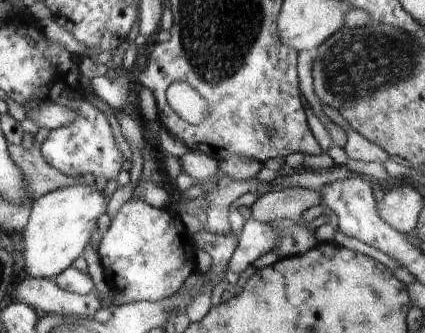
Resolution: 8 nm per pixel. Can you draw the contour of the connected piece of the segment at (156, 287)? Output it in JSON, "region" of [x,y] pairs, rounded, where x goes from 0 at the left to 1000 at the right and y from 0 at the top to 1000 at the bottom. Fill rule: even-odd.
{"region":[[[311,592],[268,646],[259,682],[235,718],[228,760],[245,811],[245,844],[261,871],[292,886],[306,907],[367,907],[416,883],[461,817],[454,766],[464,748],[456,706],[433,682],[421,646],[388,622],[367,628],[322,592]]]}

